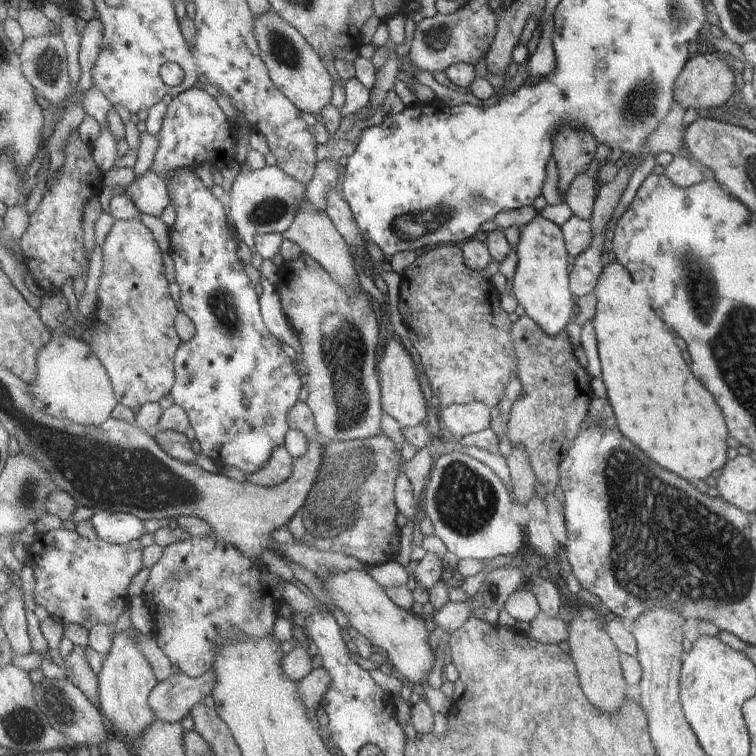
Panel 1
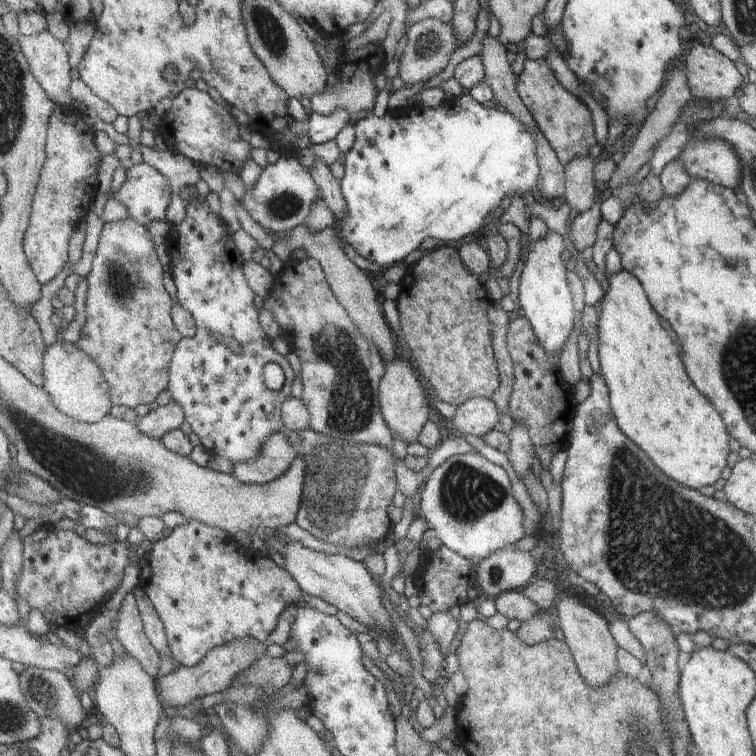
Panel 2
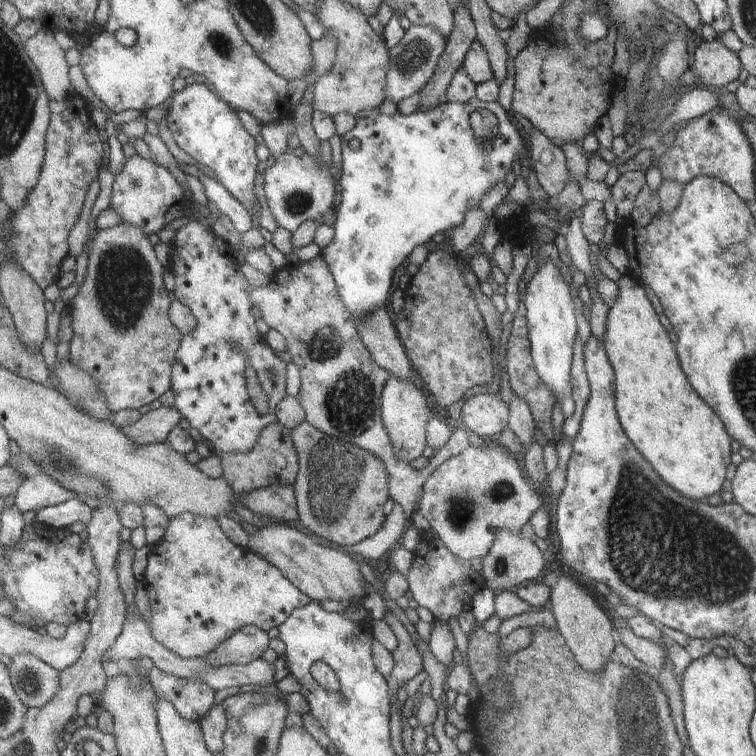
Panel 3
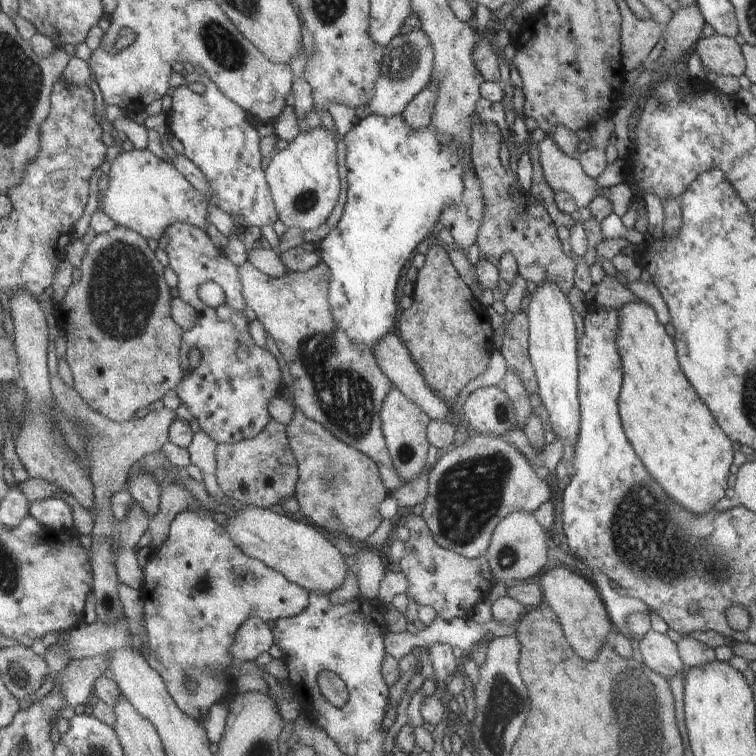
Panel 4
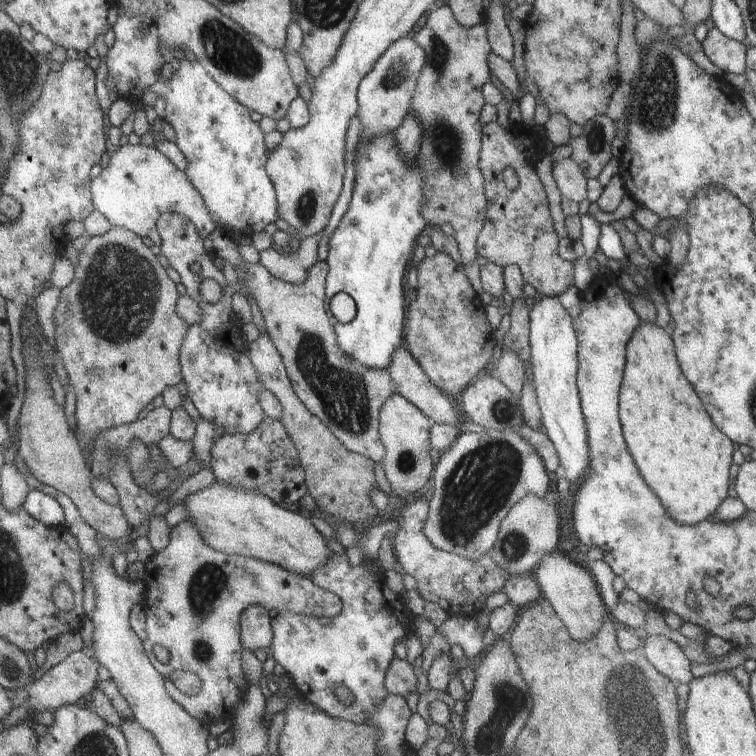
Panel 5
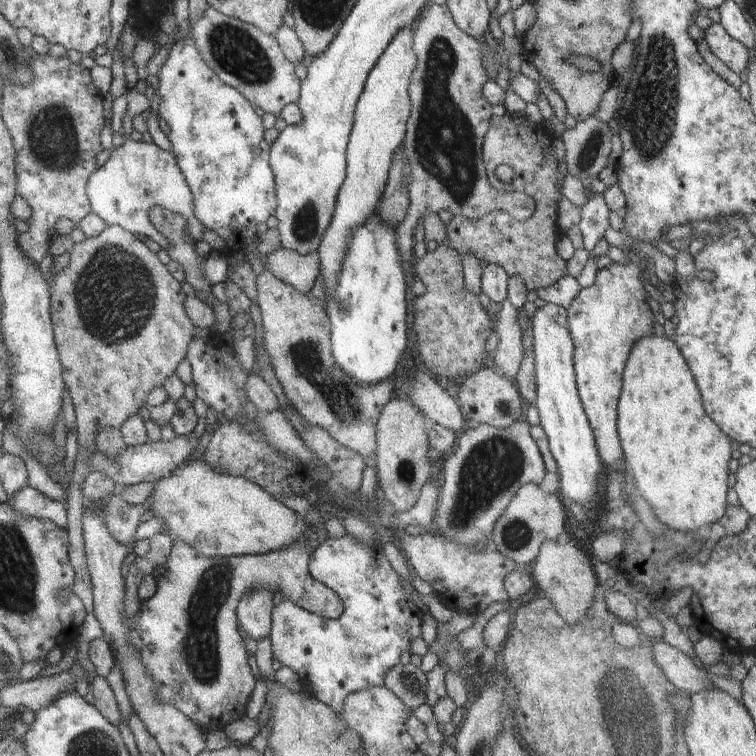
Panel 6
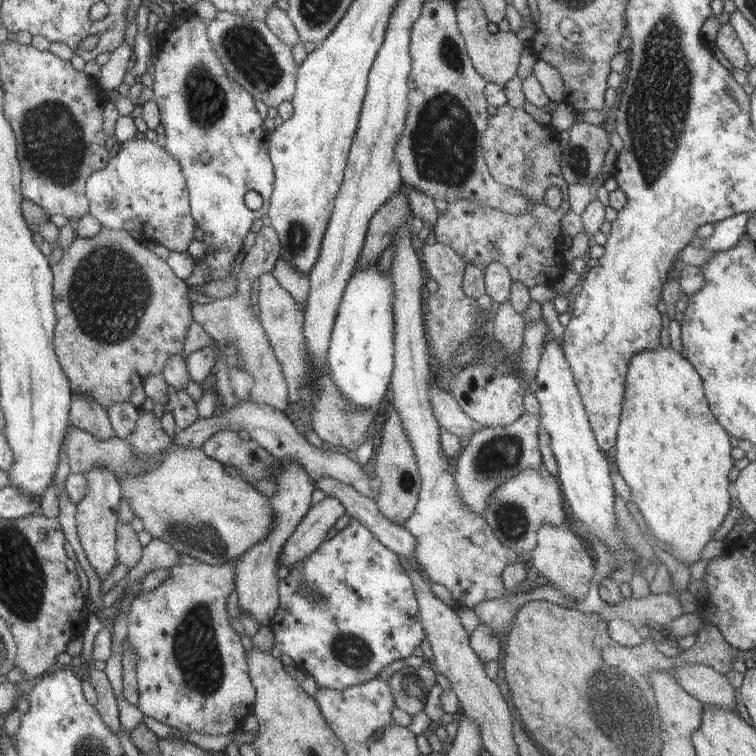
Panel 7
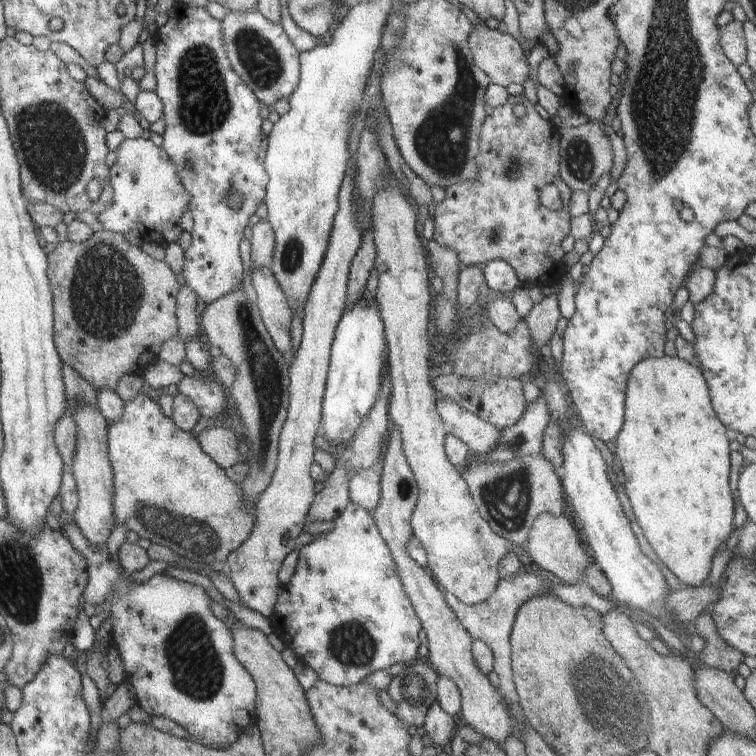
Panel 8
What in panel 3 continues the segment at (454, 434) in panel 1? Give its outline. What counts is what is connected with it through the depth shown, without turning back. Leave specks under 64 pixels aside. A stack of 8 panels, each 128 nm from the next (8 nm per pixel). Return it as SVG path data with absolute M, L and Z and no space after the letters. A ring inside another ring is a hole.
M490 393L477 394L466 400L461 417L464 428L481 437L489 437L509 428L509 406Z

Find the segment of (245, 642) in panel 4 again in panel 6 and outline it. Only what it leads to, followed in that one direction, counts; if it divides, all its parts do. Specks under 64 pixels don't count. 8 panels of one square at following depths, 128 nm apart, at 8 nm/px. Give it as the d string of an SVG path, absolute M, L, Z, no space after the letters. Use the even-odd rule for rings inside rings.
M266 589L250 590L240 597L237 604L237 620L254 640L268 637L271 632L272 596Z

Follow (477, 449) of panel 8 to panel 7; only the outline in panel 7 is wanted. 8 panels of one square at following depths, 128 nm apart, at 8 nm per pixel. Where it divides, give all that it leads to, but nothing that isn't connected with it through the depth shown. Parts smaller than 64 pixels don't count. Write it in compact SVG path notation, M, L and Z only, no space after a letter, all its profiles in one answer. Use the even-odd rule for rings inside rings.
M430 387L428 398L439 426L455 434L463 442L483 428L460 408L450 393L438 387Z

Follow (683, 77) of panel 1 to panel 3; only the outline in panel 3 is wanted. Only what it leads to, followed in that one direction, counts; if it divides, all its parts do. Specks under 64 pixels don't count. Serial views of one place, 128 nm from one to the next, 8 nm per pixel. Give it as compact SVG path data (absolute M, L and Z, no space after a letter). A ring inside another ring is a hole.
M716 40L704 41L696 47L690 68L698 82L694 85L721 89L736 82L742 69L737 55Z

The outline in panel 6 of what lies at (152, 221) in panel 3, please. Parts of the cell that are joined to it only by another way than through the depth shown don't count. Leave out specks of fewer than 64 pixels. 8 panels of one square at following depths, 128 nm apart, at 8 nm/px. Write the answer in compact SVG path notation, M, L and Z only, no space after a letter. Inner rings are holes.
M125 138L122 146L111 150L106 163L90 174L86 182L86 195L92 211L108 227L121 226L133 235L152 238L156 244L166 248L169 245L168 239L154 228L149 217L154 207L160 207L171 210L186 219L189 237L193 242L203 240L205 226L195 215L191 188L179 169L175 156L168 154L154 142L136 142L131 138Z

